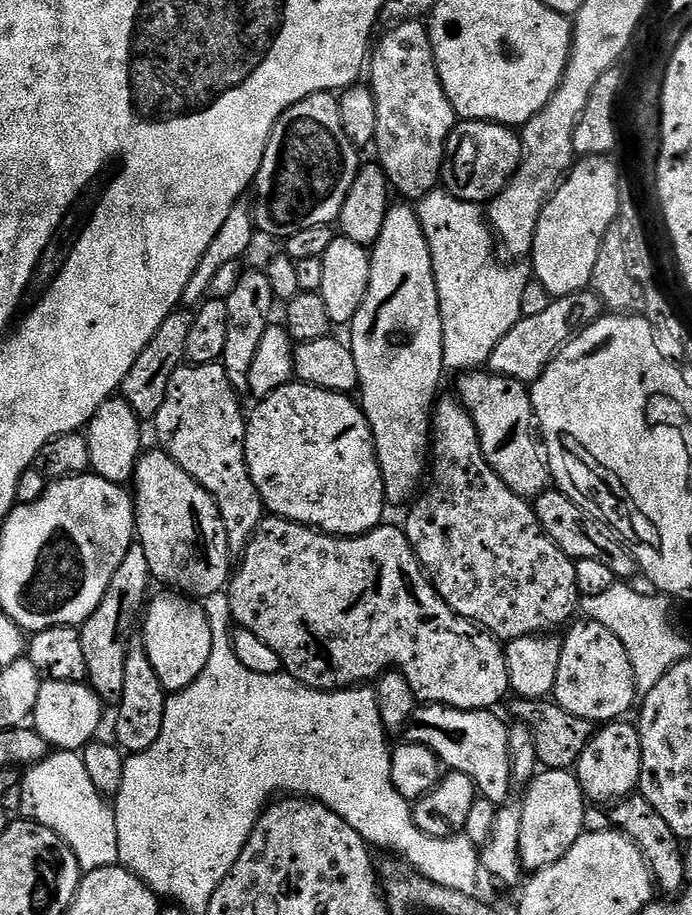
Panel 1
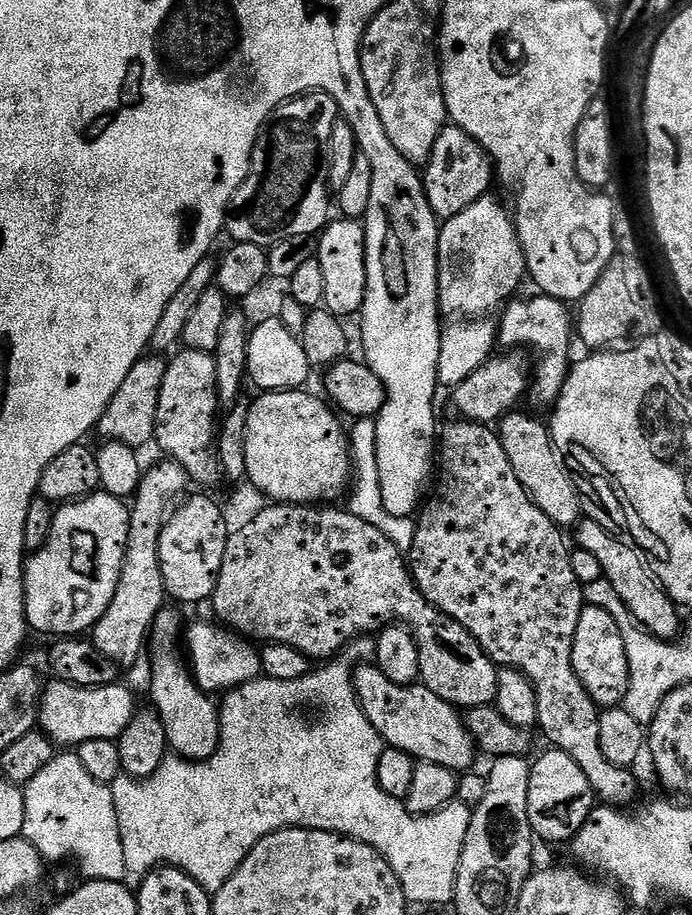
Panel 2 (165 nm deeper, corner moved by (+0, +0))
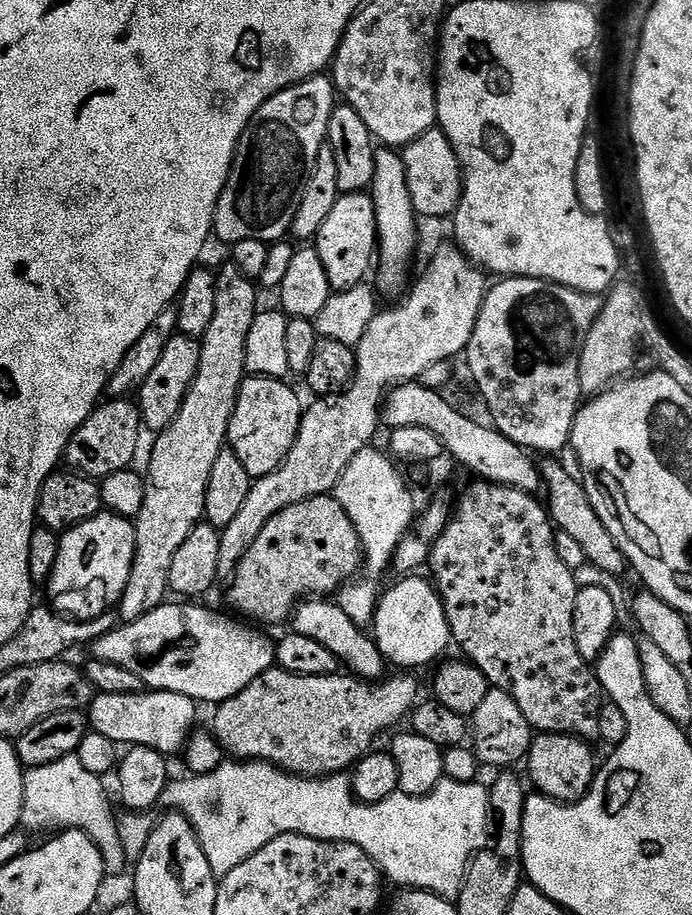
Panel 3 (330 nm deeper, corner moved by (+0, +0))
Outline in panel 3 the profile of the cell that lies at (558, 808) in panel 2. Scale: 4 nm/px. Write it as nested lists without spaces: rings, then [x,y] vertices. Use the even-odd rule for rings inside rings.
[[[545,732],[537,735],[532,742],[532,748],[526,757],[528,764],[527,779],[537,793],[548,796],[558,804],[575,804],[577,800],[587,797],[592,789],[592,779],[598,771],[598,759],[592,753],[593,745],[577,736],[567,736],[561,732]]]

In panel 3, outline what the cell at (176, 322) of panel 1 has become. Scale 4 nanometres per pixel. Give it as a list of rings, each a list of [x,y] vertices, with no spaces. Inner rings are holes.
[[[128,398],[109,399],[101,403],[90,414],[90,418],[82,422],[74,438],[70,438],[66,453],[67,467],[93,478],[103,478],[120,472],[123,468],[132,468],[135,465],[136,451],[140,448],[140,432],[142,433],[142,421],[139,407]]]

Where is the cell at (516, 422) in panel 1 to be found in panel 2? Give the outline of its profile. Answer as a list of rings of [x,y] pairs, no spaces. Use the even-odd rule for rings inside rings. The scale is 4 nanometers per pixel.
[[[518,411],[508,412],[498,424],[498,435],[506,450],[506,458],[514,474],[518,474],[518,482],[522,482],[538,510],[542,510],[542,514],[546,514],[546,518],[550,518],[550,522],[554,522],[557,528],[571,529],[582,519],[580,495],[576,493],[568,469],[561,464],[560,457],[556,455],[556,450],[552,446],[549,425]]]

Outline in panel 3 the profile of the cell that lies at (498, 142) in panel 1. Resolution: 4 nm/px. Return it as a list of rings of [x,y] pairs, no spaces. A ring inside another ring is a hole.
[[[440,127],[431,128],[422,138],[410,142],[402,149],[406,186],[410,188],[410,202],[414,206],[417,217],[429,216],[432,220],[440,220],[443,216],[455,217],[458,202],[464,193],[464,171],[460,169],[458,154],[454,154],[454,146],[450,146],[450,138]]]

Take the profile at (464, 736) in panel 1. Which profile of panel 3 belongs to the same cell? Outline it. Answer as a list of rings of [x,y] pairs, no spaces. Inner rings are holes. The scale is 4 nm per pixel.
[[[305,599],[291,617],[290,628],[291,631],[302,634],[302,638],[311,638],[313,642],[326,646],[326,650],[330,650],[330,654],[339,658],[341,665],[351,675],[359,676],[361,680],[376,682],[385,675],[386,661],[384,655],[377,650],[375,639],[363,627],[356,626],[346,616],[345,611],[341,610],[331,599]]]

